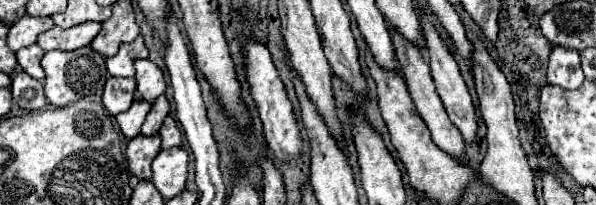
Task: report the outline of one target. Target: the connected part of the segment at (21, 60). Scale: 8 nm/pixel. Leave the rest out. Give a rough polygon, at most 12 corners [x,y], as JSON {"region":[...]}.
{"region":[[38,43],[20,49],[18,65],[38,81],[44,81],[40,67],[44,51]]}

